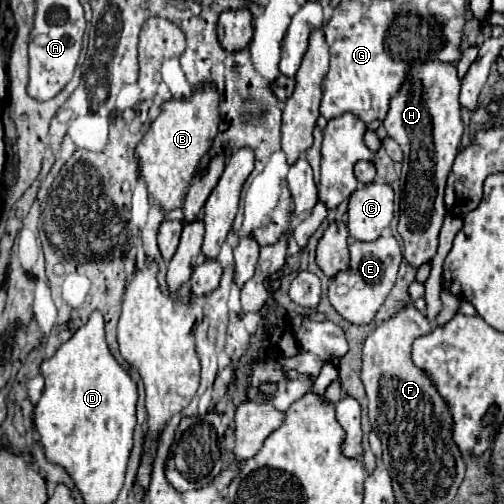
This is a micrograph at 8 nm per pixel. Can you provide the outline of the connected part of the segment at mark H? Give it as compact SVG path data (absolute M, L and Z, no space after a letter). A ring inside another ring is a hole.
M426 60L420 68L410 68L398 94L390 100L384 128L394 138L402 152L402 174L400 174L400 220L398 232L404 242L404 258L412 266L430 262L438 248L438 232L446 216L444 190L458 154L464 122L460 116L460 78L456 62Z

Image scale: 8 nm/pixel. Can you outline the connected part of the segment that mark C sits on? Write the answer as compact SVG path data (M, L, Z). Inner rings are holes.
M366 184L350 196L348 232L354 240L376 240L394 216L394 192L388 184Z

